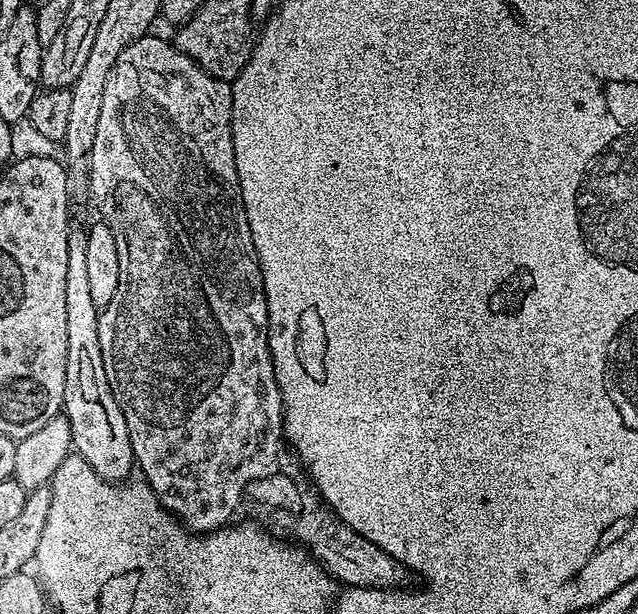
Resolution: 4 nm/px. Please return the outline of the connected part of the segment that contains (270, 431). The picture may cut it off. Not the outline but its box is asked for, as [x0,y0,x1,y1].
[87,36,410,590]

